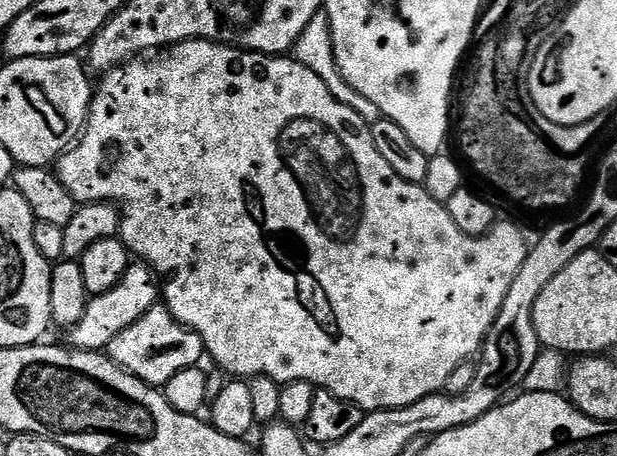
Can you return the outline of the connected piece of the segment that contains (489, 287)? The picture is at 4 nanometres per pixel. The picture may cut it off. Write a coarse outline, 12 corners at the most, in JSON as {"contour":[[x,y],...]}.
{"contour":[[291,56],[98,79],[57,159],[224,375],[443,390],[529,242]]}

